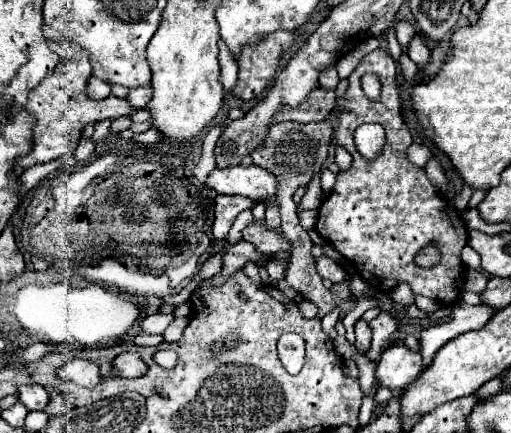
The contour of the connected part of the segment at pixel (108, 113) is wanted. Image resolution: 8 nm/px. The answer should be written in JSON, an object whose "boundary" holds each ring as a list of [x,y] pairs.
{"boundary":[[[72,43],[60,47],[60,63],[56,69],[40,81],[40,85],[28,95],[26,109],[36,117],[36,135],[34,135],[34,149],[16,161],[16,175],[22,175],[24,169],[36,165],[36,163],[46,163],[56,157],[68,155],[76,149],[80,137],[82,137],[82,127],[86,123],[98,123],[104,119],[114,119],[114,117],[130,117],[136,107],[132,107],[124,99],[104,99],[104,101],[90,101],[86,97],[86,81],[92,75],[90,73],[90,61],[88,53],[82,47],[76,47]]]}

